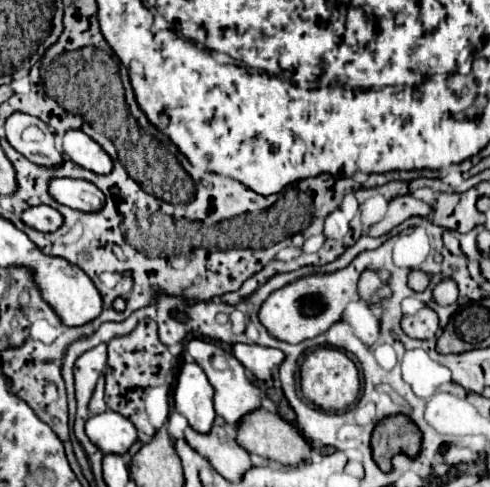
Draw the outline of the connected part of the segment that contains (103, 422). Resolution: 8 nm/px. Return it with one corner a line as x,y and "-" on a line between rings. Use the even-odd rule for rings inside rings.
105,411
101,415
95,415
87,421
85,425
87,437
105,453
115,453
115,455
125,455
133,443
137,441
137,429
135,425
115,413
115,411

